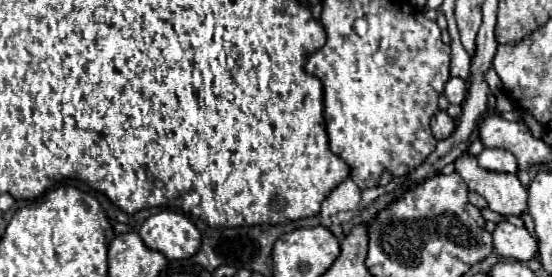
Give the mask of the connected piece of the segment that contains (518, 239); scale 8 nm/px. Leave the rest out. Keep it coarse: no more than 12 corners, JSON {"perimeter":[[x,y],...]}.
{"perimeter":[[510,221],[496,223],[494,249],[506,259],[530,261],[536,239]]}

